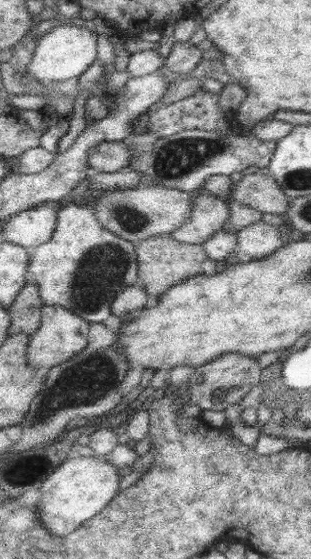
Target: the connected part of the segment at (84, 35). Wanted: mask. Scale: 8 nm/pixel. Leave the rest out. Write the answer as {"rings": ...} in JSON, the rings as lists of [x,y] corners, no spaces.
{"rings":[[[74,21],[49,29],[35,45],[33,57],[27,63],[27,74],[37,80],[59,82],[59,80],[75,79],[97,59],[97,34],[87,27],[78,27]]]}

